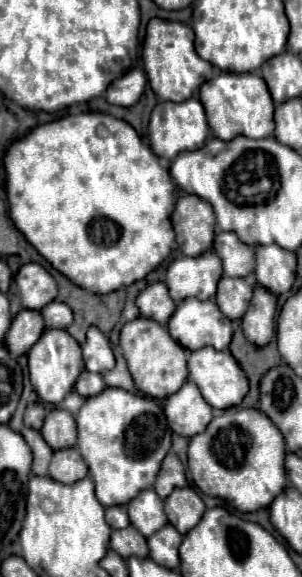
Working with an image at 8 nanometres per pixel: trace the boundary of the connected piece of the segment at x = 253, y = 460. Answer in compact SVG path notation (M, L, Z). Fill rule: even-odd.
M226 411L216 415L204 433L190 439L188 467L194 485L202 493L220 495L238 511L256 511L268 507L286 485L284 453L282 433L262 411Z

